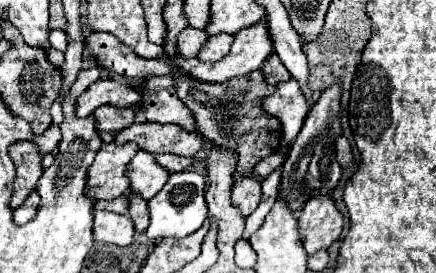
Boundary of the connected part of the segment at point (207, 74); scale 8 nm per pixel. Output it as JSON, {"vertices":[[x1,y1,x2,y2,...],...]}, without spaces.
{"vertices":[[262,20,260,24,252,24,252,28,238,32,230,52,218,60,218,64,198,62,188,70,188,74,204,82,226,82,234,76,244,76,252,70,258,70,272,54,274,44,272,36,268,34,268,22]]}

